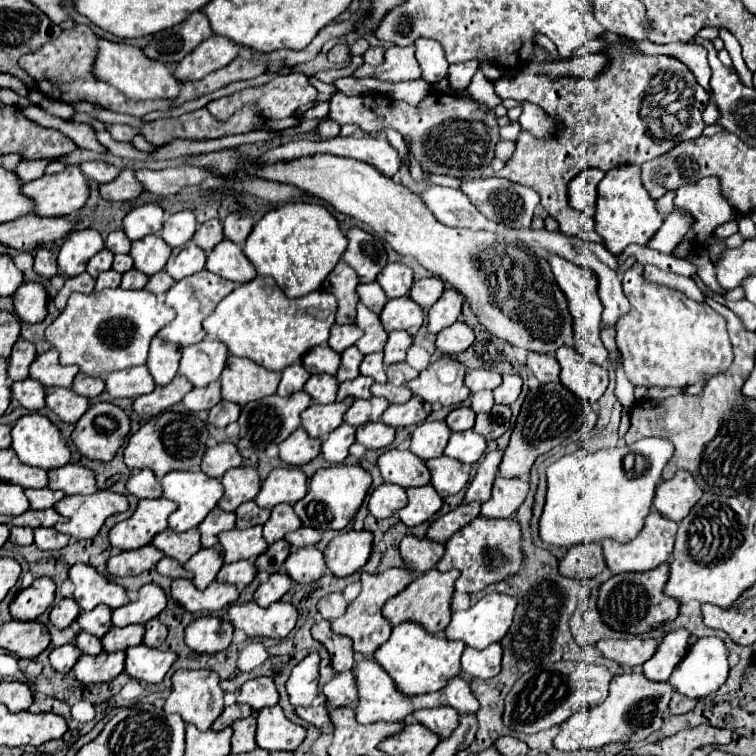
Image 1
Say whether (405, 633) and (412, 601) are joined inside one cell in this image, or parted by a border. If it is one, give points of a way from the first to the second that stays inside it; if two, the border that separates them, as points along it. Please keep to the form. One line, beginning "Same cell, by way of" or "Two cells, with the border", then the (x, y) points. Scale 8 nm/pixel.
Two cells, with the border (393, 627), (399, 626), (404, 622), (413, 622), (417, 625), (420, 625), (422, 628), (424, 628), (424, 630), (427, 630), (428, 634), (438, 635)

